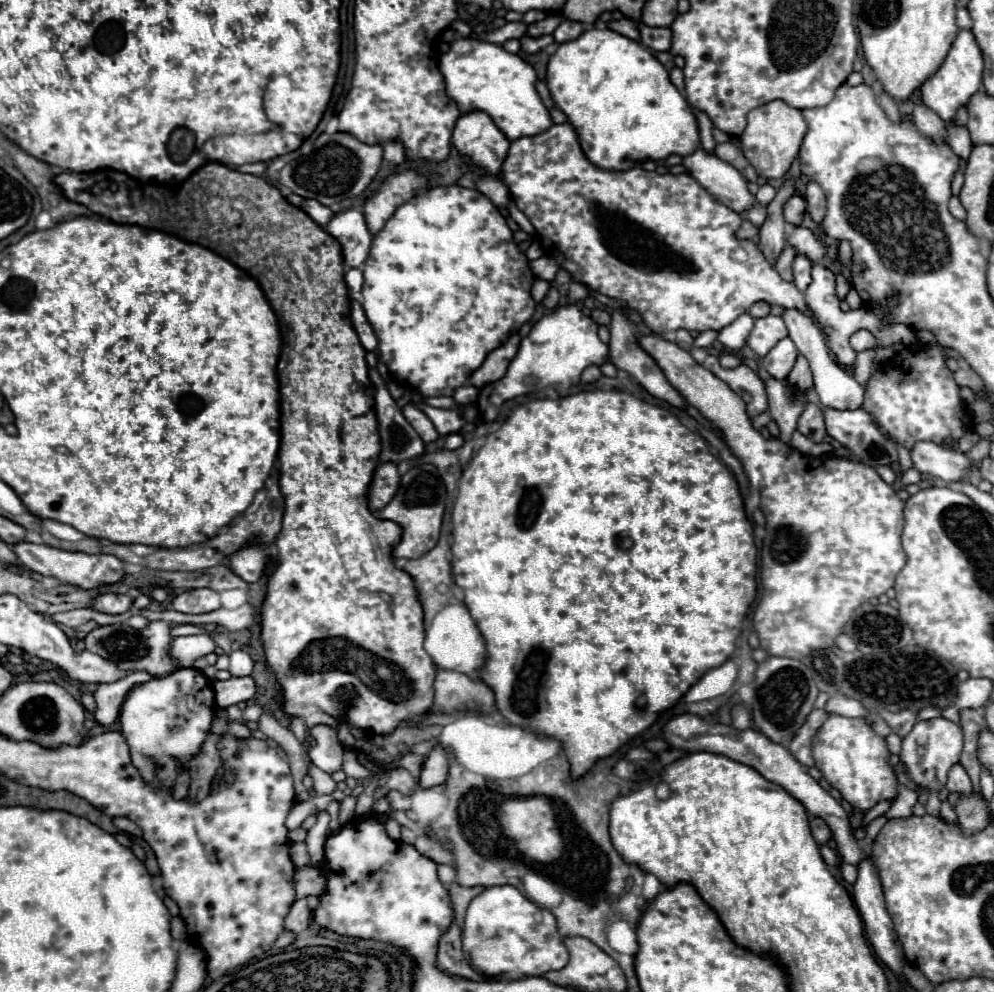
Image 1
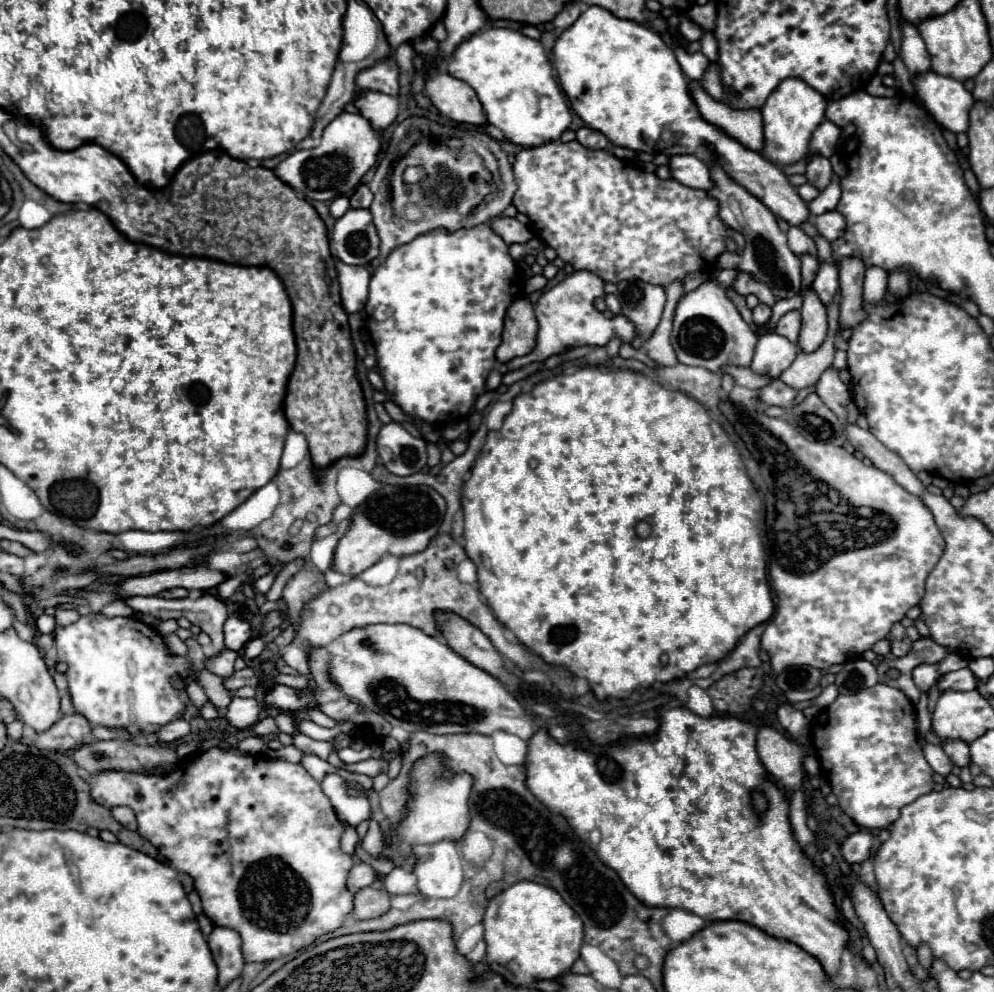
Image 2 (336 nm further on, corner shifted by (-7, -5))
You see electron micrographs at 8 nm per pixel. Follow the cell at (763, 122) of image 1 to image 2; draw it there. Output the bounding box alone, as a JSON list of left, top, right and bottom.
[761,79,827,165]

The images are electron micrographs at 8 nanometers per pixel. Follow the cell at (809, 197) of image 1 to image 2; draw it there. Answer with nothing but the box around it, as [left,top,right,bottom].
[805,155,833,191]

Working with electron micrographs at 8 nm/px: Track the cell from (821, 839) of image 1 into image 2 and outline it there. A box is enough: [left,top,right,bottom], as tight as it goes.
[841,831,875,863]

